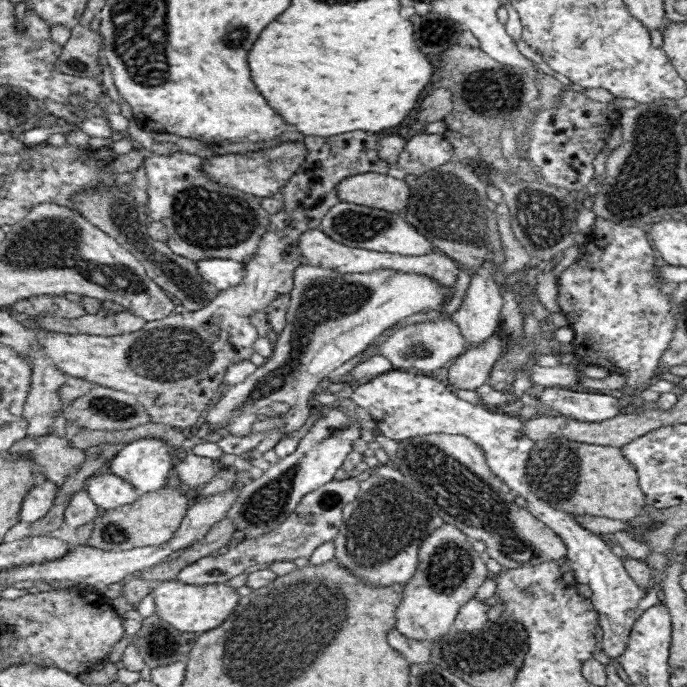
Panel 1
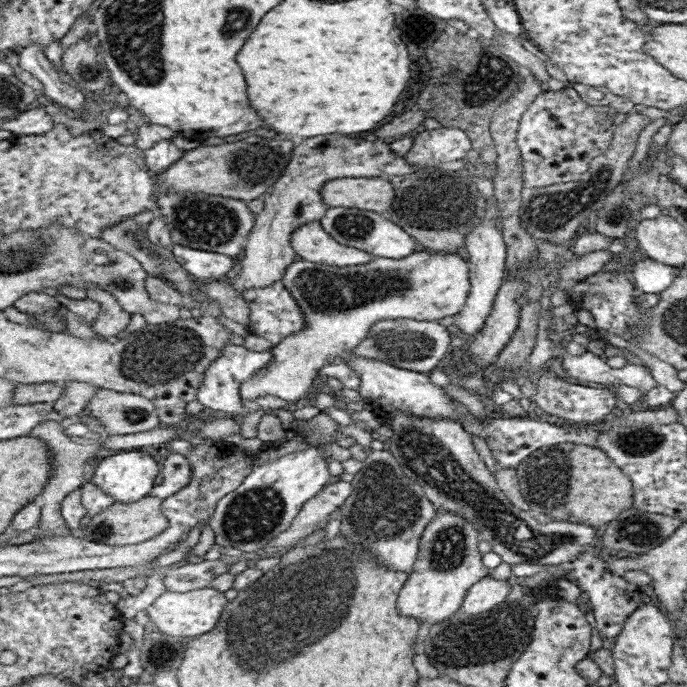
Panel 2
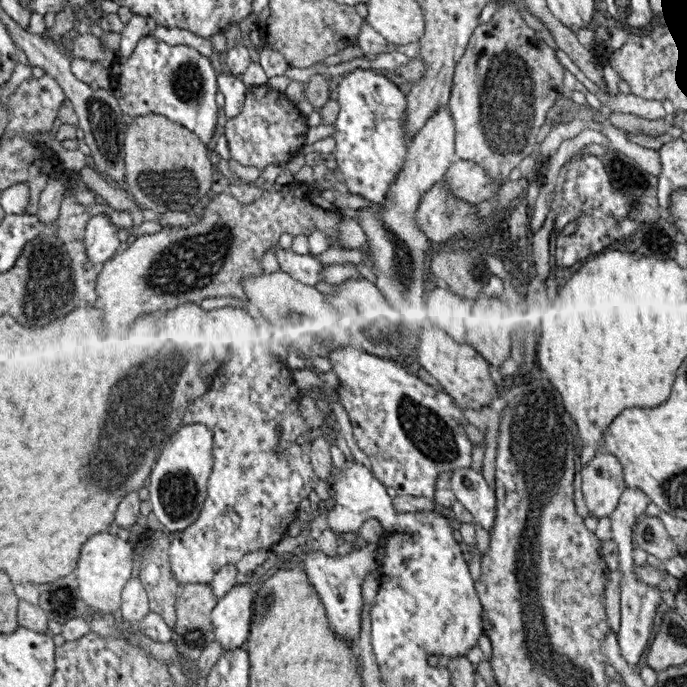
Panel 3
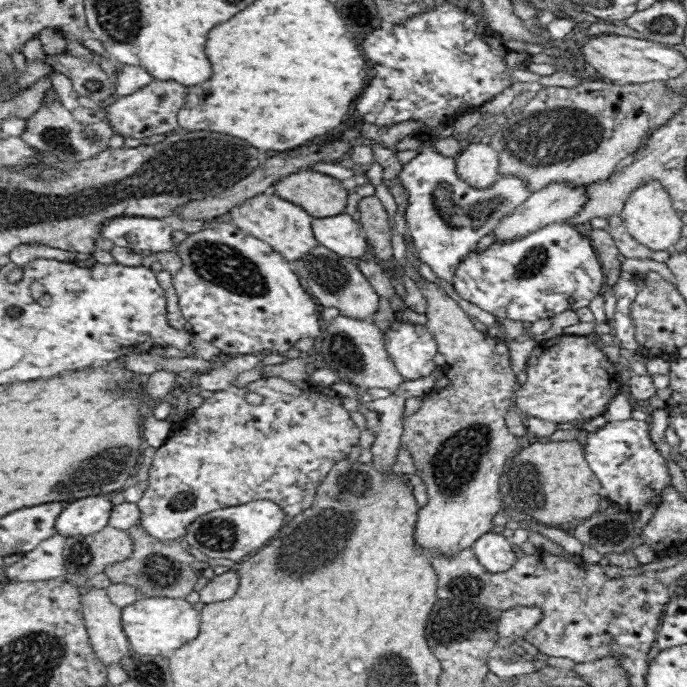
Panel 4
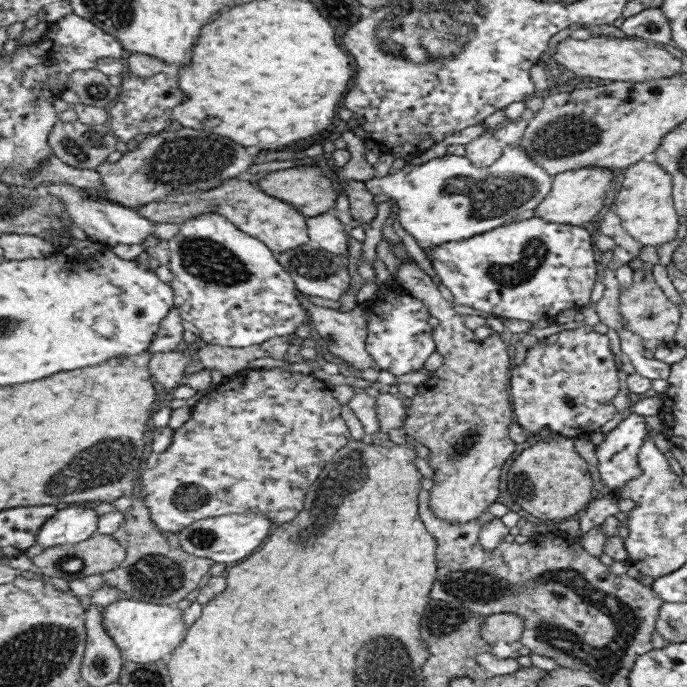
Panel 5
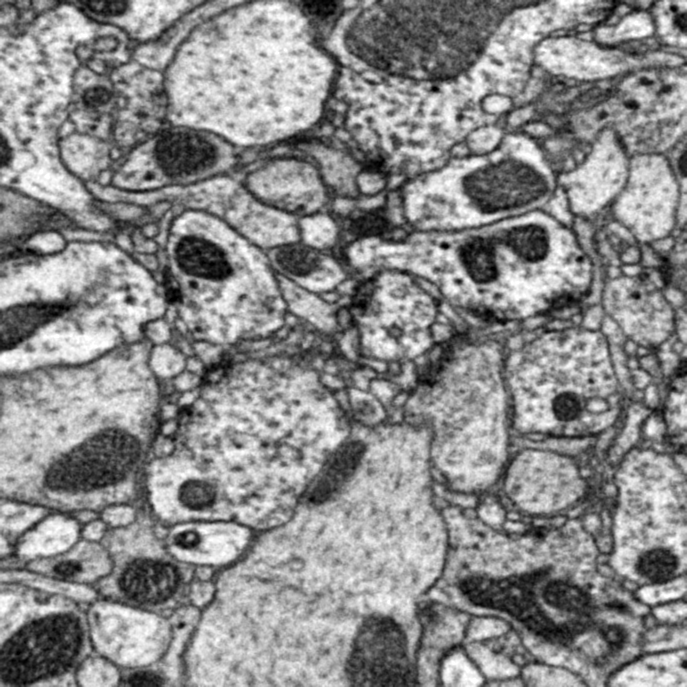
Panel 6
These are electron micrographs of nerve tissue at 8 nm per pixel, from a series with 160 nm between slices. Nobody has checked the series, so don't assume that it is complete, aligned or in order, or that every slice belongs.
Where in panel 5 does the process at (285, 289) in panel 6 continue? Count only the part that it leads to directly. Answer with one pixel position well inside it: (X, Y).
(343, 334)

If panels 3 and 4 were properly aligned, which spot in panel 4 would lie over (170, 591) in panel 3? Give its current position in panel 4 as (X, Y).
(137, 559)

